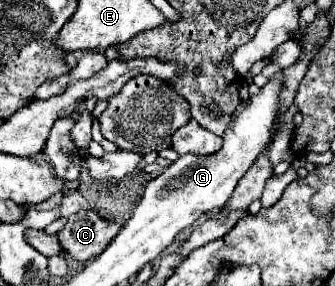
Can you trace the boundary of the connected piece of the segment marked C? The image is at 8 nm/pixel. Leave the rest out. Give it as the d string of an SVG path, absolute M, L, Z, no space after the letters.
M78 211L68 217L68 223L58 231L62 255L74 261L90 261L100 255L122 223L102 219L96 211Z

